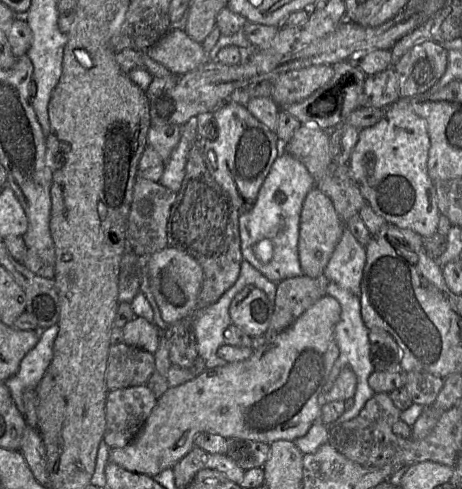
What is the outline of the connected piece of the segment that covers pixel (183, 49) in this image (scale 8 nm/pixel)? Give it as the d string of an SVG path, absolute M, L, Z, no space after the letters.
M170 29L146 51L153 60L176 75L185 74L209 61L201 43L193 40L182 29Z

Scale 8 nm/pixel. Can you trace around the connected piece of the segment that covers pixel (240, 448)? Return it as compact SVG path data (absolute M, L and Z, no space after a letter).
M226 438L226 441L225 455L244 471L263 467L269 457L268 444L239 438Z

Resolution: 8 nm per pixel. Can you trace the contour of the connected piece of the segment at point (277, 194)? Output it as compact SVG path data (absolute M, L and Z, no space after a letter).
M282 151L272 164L253 206L247 212L241 212L239 234L242 257L272 282L278 283L281 280L304 274L298 253L300 218L304 199L315 184L315 180L304 164Z

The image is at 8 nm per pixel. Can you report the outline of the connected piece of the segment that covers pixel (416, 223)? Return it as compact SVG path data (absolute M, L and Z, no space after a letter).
M400 97L385 108L384 116L375 125L360 130L357 144L348 161L362 196L375 213L388 224L410 229L422 237L429 237L437 232L440 215L436 188L427 172L429 147L426 121L410 108L406 98Z

